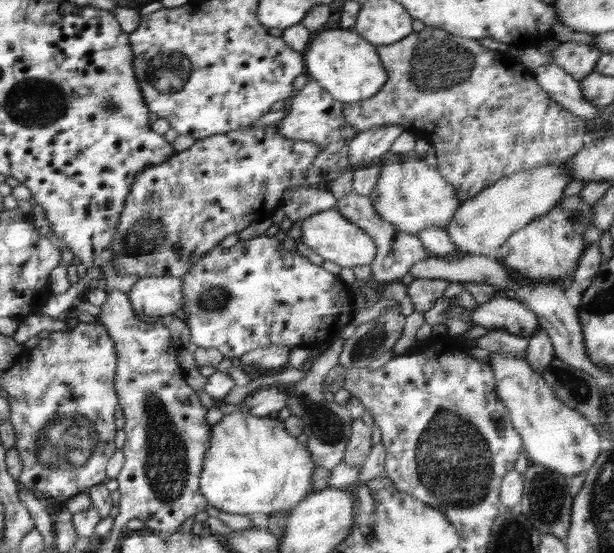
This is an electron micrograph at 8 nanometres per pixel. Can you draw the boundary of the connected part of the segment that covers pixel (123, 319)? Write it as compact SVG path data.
M106 290L108 293L104 304L101 304L100 322L115 341L115 351L119 355L119 368L116 371L116 392L119 393L122 414L126 421L123 430L126 432L124 465L117 476L121 494L119 511L114 518L111 536L121 532L121 529L131 520L141 520L144 532L156 533L160 537L168 537L176 533L176 528L188 520L190 516L205 510L206 497L200 492L199 476L203 472L206 454L211 448L210 424L204 422L206 407L202 406L196 392L186 386L182 368L178 364L178 346L174 346L170 336L170 354L168 354L168 328L161 320L156 320L156 326L142 326L132 309L130 298L120 290Z

